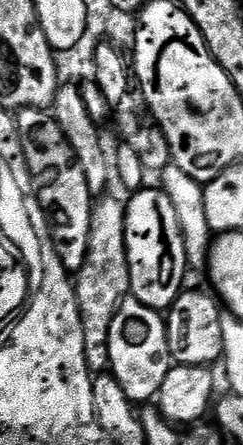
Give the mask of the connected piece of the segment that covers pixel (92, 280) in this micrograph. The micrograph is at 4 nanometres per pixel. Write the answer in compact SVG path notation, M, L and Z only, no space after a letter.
M99 197L92 212L88 256L76 272L74 287L84 324L84 352L91 371L105 371L110 365L108 336L120 304L130 294L130 269L126 251L126 207L123 199Z

